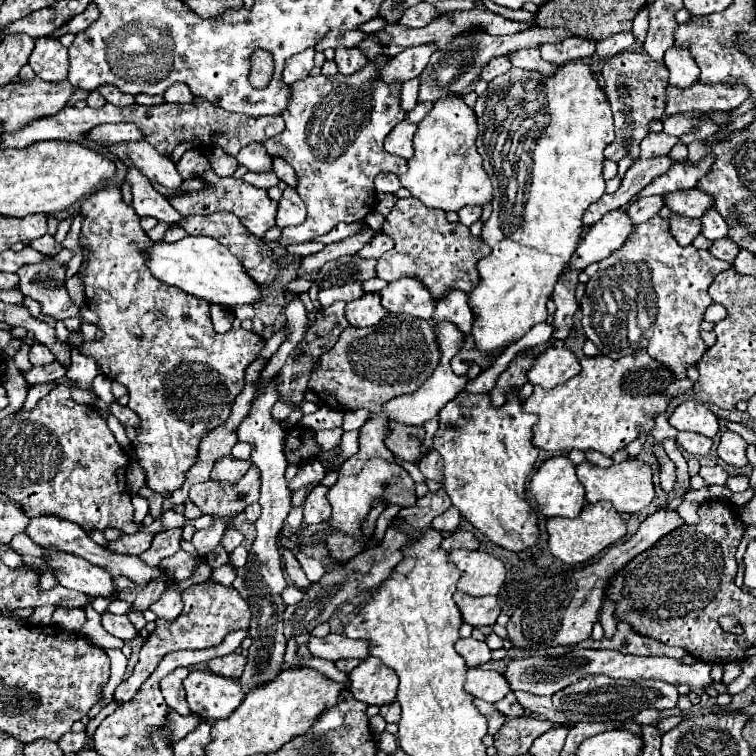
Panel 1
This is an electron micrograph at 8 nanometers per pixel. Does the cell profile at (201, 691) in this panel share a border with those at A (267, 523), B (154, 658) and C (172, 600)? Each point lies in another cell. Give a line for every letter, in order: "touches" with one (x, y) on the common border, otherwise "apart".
A: touches (242, 687)
B: apart
C: apart

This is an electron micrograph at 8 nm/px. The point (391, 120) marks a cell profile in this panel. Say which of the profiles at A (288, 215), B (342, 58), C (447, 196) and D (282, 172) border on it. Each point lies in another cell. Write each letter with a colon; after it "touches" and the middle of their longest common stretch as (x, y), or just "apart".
A: touches (305, 211)
B: touches (354, 72)
C: touches (406, 168)
D: touches (291, 166)

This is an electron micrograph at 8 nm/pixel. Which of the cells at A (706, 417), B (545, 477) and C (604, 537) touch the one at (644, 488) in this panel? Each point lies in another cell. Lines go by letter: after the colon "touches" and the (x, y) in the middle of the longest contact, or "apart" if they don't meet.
A: apart
B: touches (581, 483)
C: touches (606, 501)

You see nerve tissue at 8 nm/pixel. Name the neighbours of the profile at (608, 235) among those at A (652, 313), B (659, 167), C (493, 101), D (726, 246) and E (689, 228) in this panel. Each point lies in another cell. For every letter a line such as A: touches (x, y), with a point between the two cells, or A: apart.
A: touches (621, 247)
B: touches (603, 215)
C: touches (576, 247)
D: apart
E: apart

